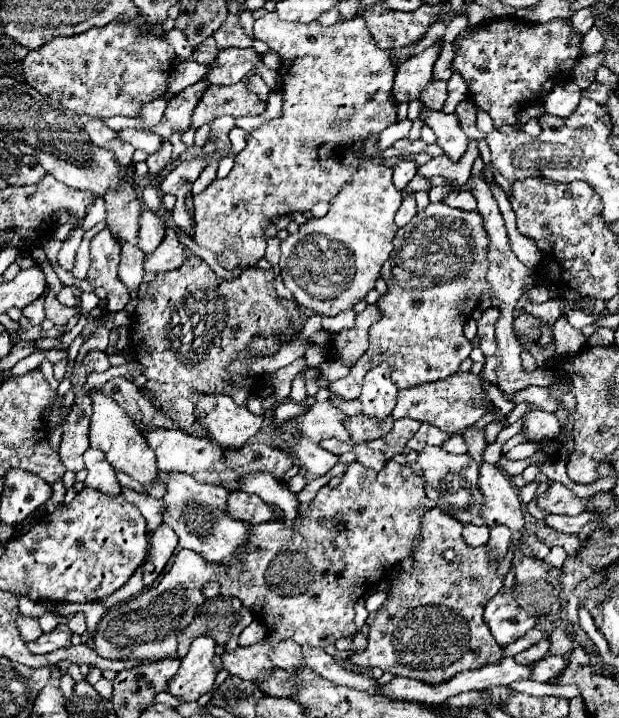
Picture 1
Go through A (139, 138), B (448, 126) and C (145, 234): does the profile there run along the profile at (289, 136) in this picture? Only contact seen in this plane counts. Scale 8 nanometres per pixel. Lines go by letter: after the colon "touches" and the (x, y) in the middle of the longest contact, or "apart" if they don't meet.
A: apart
B: apart
C: apart

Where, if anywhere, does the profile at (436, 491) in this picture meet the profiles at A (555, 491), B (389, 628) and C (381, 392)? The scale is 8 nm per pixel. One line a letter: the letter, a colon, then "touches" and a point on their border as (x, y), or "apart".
A: apart
B: touches (449, 514)
C: apart

